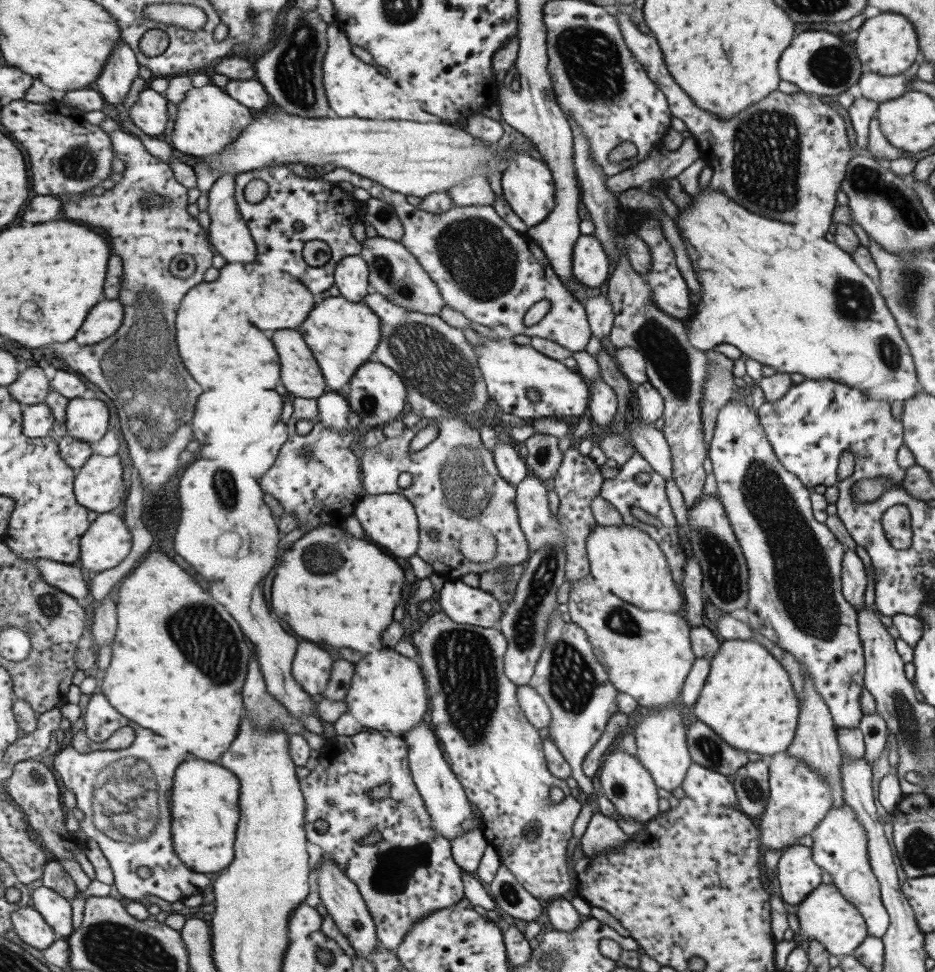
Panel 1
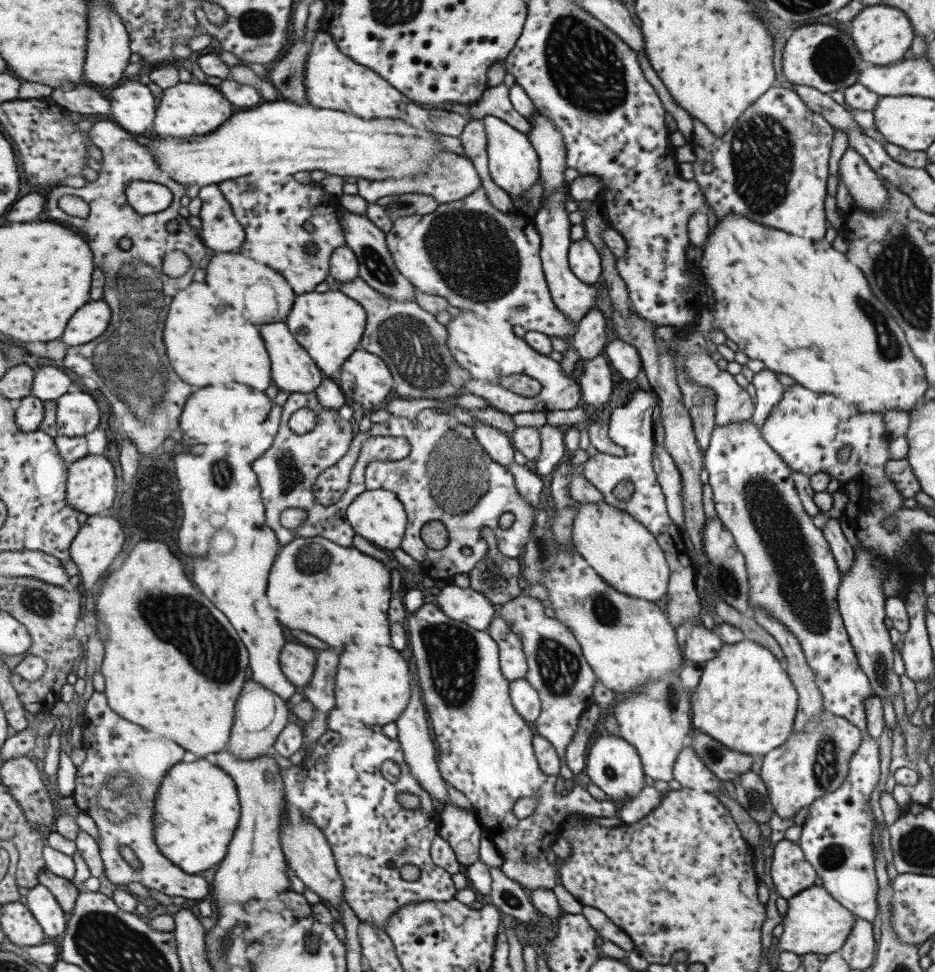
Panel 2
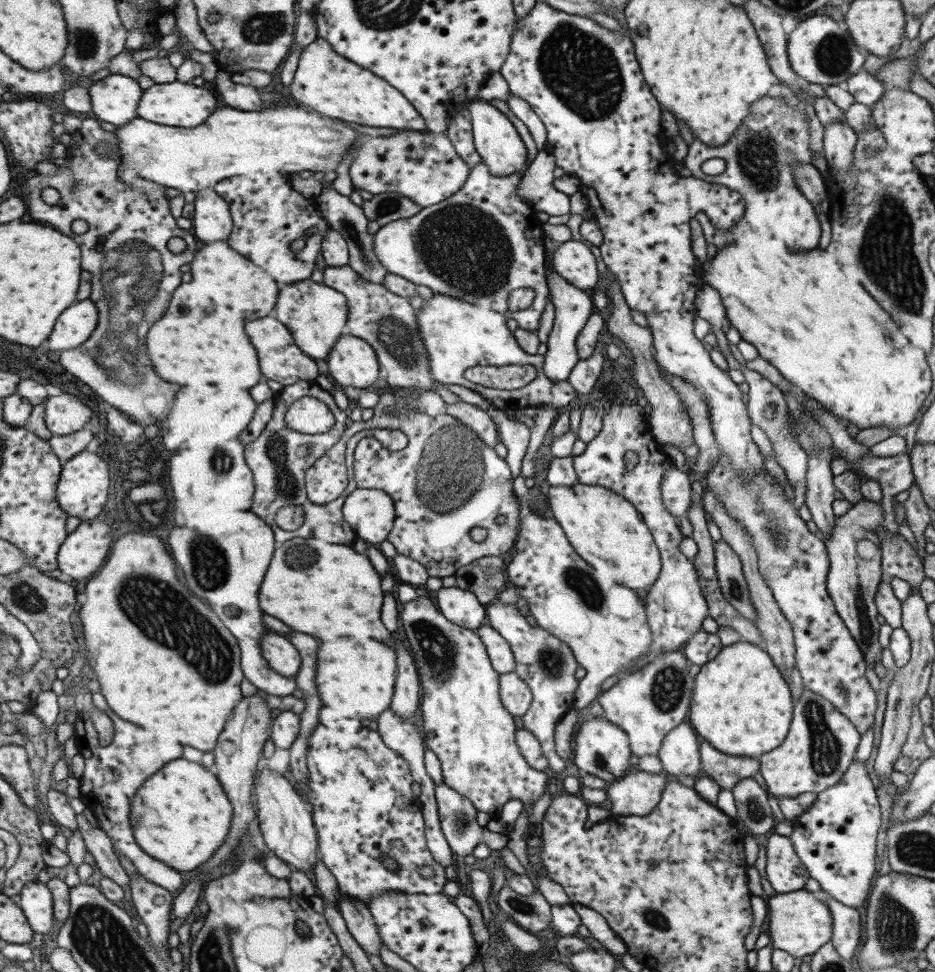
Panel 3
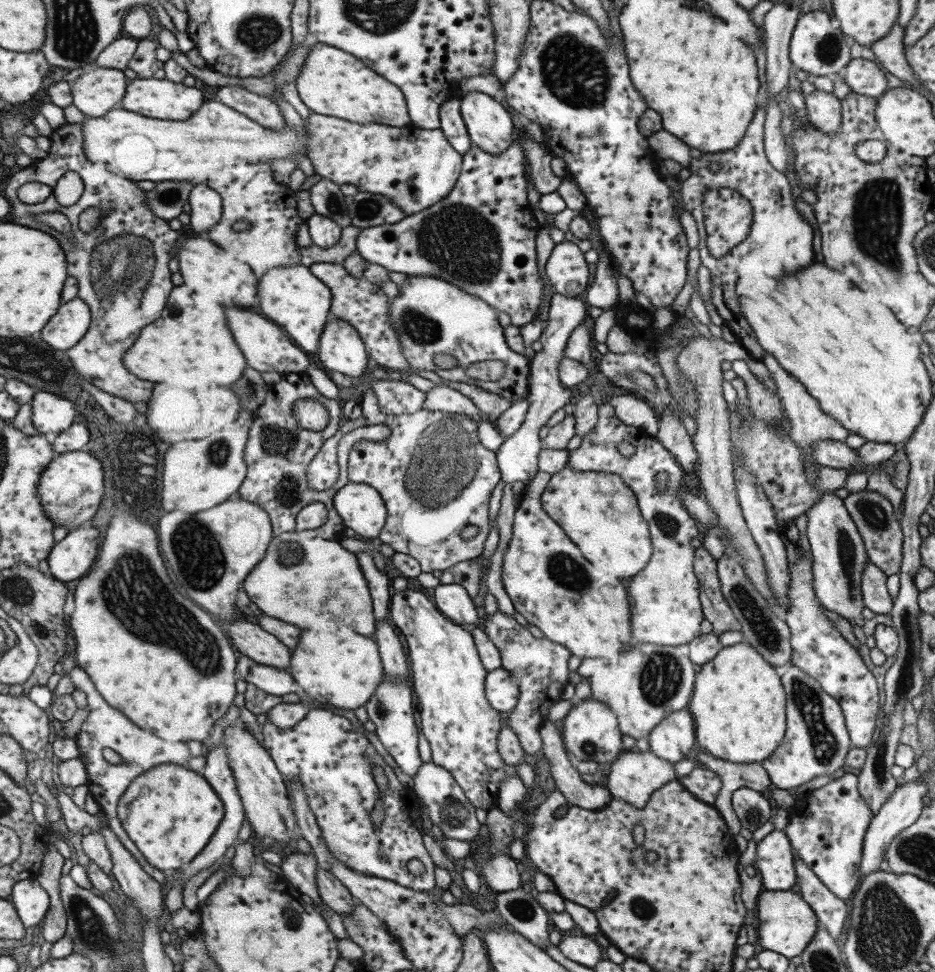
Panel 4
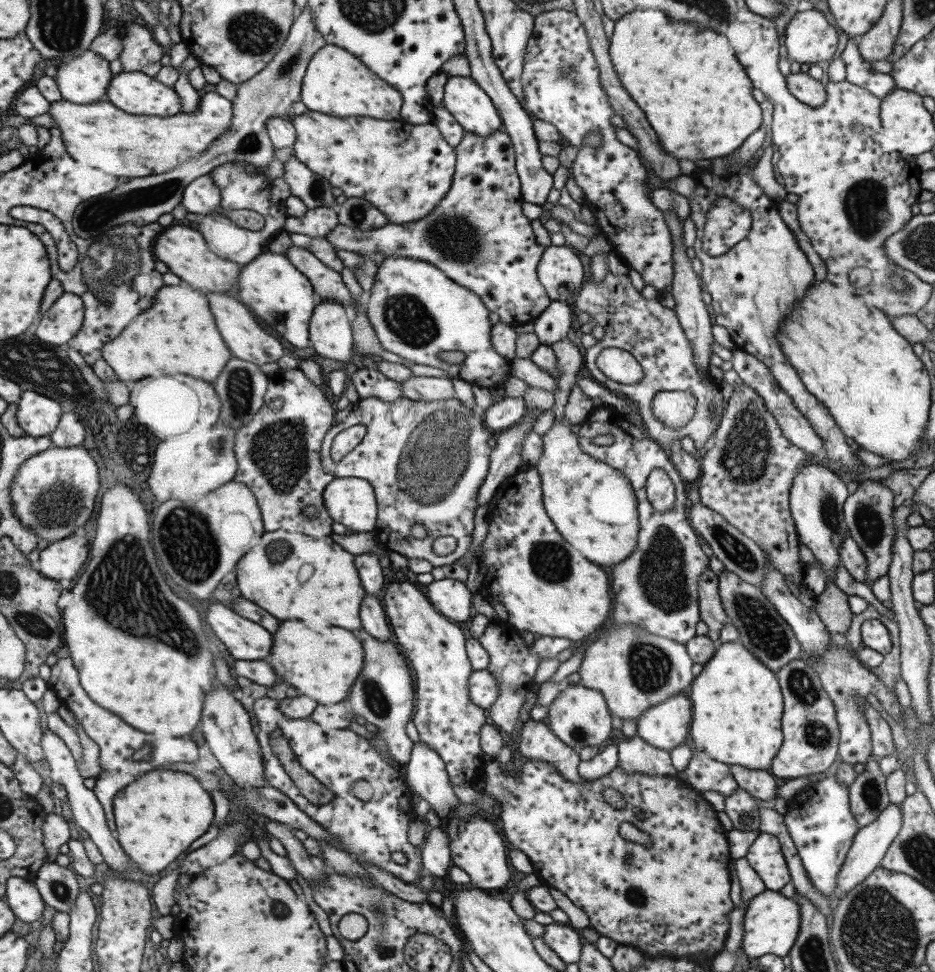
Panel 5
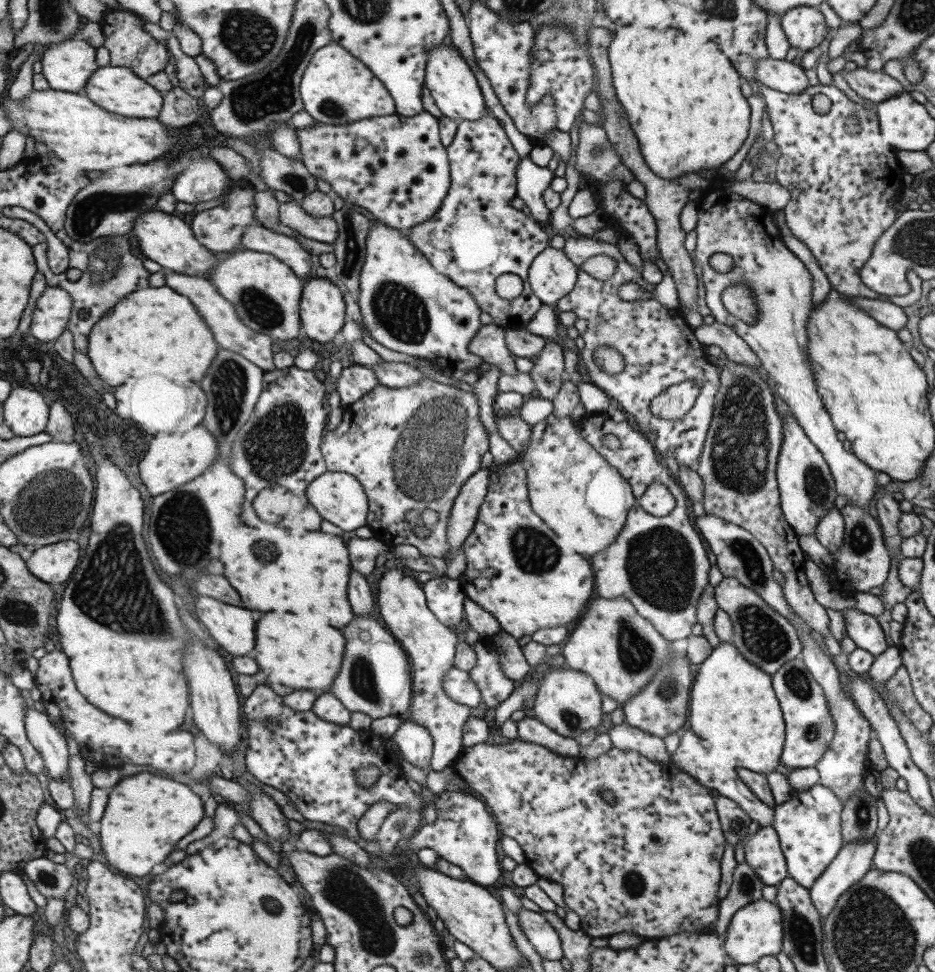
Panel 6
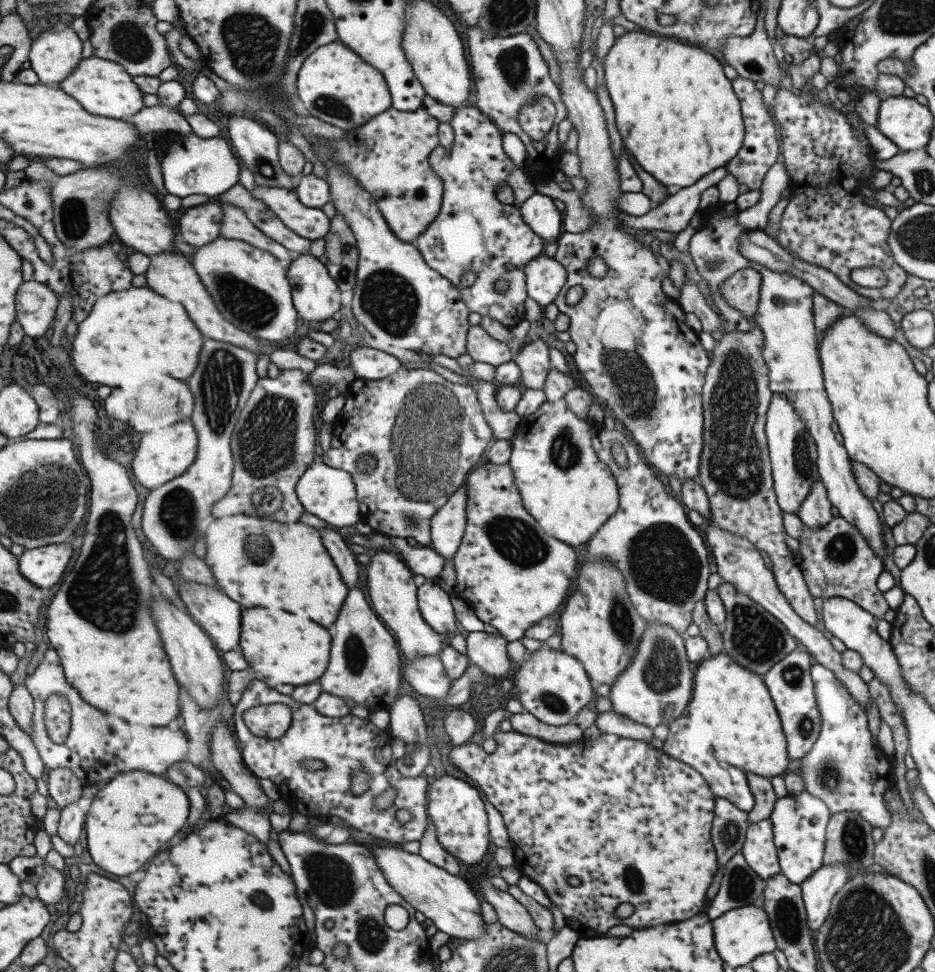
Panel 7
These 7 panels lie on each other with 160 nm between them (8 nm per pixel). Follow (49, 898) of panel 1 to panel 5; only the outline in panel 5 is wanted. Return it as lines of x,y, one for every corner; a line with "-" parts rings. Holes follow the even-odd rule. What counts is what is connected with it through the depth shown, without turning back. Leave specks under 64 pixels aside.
11,877
7,881
5,900
19,920
25,923
35,922
43,916
44,896
34,881
21,877

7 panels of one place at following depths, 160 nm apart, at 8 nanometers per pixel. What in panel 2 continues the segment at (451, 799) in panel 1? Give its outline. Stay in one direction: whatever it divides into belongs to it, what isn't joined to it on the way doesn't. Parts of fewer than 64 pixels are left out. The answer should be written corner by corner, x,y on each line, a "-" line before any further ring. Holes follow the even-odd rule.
416,684
411,685
411,698
408,700
407,708
399,719
395,719
396,729
398,732
397,740
403,749
404,761
408,765
409,772
418,780
424,791
431,797
445,804
448,801
445,791
445,782
441,778
437,768
435,745
432,741
432,734
429,734
427,720
425,719
425,710
422,704
422,694

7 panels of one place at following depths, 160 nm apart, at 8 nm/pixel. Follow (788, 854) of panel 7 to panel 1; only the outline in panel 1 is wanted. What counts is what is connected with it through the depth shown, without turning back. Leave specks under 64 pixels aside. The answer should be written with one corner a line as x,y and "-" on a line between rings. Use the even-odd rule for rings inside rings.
876,713
862,715
857,728
862,732
864,742
864,755
862,758
868,765
871,765
873,760
879,758
881,751
887,745
888,730
885,721
-
843,801
840,807
829,807
828,811
811,834
812,861
831,876
831,883
861,913
867,935
883,938
889,916
880,899
880,888
870,869
866,851
866,834
854,815
853,809

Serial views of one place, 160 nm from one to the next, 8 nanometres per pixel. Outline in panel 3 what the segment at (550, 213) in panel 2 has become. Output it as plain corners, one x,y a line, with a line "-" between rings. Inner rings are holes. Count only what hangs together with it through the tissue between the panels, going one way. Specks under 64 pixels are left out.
544,236
544,246
545,246
545,268
549,267
548,270
545,269
545,278
546,284
548,286
548,292
551,295
551,302
554,306
554,319
552,323
551,331
547,336
547,341
544,343
546,346
546,351
544,352
542,370
544,375
548,377
549,380
553,382
565,381
568,377
569,371
575,366
575,363
580,359
576,351
575,339
577,333
583,328
585,321
589,318
589,315
595,311
595,306
592,303
591,294
586,294
585,290
579,290
575,288
572,284
569,284
564,278
561,278
561,275
557,274
552,269
551,265
547,265
546,258
549,257
552,260
552,252
557,246
555,241
552,241
550,238

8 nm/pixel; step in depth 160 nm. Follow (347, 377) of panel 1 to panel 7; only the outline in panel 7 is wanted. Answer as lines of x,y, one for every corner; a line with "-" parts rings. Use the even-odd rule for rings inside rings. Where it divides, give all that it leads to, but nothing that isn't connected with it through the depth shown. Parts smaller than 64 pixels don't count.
225,237
194,248
190,259
227,320
270,341
285,340
297,332
300,313
294,304
288,268
272,252

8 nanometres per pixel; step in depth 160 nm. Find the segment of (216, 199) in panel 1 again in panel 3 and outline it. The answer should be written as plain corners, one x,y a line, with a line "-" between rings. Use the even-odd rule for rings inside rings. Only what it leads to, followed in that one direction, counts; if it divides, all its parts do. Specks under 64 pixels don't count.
213,187
195,194
193,223
196,238
205,243
227,241
235,230
228,201

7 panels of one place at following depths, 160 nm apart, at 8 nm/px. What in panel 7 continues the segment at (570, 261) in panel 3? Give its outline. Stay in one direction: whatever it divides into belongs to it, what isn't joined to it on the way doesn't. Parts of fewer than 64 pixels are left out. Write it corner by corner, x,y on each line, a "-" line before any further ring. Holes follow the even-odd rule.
543,253
524,266
526,296
542,308
554,301
565,279
566,272
561,264

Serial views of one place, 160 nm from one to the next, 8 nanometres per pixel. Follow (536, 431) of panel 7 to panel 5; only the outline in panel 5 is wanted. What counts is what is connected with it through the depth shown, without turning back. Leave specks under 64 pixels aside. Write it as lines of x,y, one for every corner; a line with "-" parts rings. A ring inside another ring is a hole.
554,420
547,432
540,437
543,441
543,450
539,462
533,468
541,479
541,499
549,520
554,524
557,532
571,546
575,546
581,552
581,556
590,563
601,564
605,570
621,564
621,560
629,556
636,547
638,535
637,502
629,480
621,472
581,452
577,437
566,422

